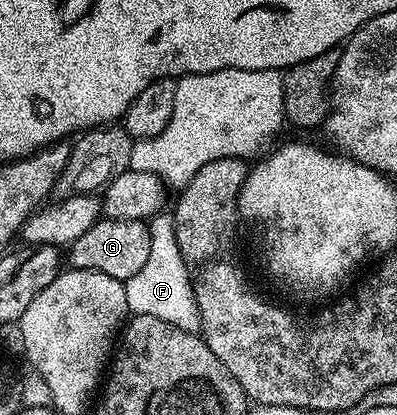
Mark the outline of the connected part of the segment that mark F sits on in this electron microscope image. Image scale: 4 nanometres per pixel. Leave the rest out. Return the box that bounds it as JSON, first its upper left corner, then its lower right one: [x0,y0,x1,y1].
[124,214,201,332]

